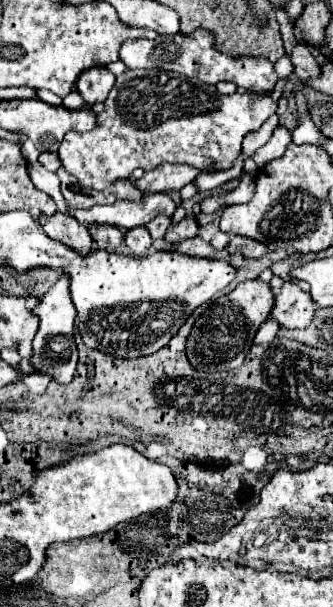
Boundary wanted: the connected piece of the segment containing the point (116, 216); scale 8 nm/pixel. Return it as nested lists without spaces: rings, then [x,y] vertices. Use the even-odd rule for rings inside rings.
[[[151,192],[151,194],[143,194],[143,196],[145,198],[139,200],[139,202],[117,200],[117,204],[95,206],[95,208],[85,210],[85,212],[69,210],[65,206],[65,200],[61,200],[57,204],[57,210],[73,214],[79,222],[113,224],[113,226],[119,226],[121,230],[123,228],[129,230],[129,228],[135,228],[135,226],[145,226],[145,224],[149,224],[149,220],[153,220],[159,214],[173,216],[175,202],[171,200],[171,196],[167,192]]]

